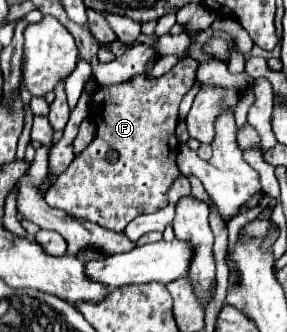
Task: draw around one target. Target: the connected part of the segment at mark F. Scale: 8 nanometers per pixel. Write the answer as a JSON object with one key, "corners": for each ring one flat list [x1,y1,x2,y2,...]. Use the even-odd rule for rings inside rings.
{"corners":[[185,58,177,62,171,68,171,74,165,74,163,78,147,80,145,74,137,76,131,82,119,84,119,86,99,86,95,88,91,96,91,116,97,126,97,134,93,142,83,150,81,156,77,156,71,166,57,178,57,182,49,188,45,194,45,202,53,208,59,208,75,218,85,218,89,222,95,222,103,228,109,228,113,232,123,232,127,222,141,216,151,214,169,204,167,190,181,176,177,168,177,150,179,142,175,138,175,126,177,126,177,108,181,104,181,98,191,90,195,82,197,62,193,58],[111,150,117,150,119,158,117,162,109,162,107,154]]}

